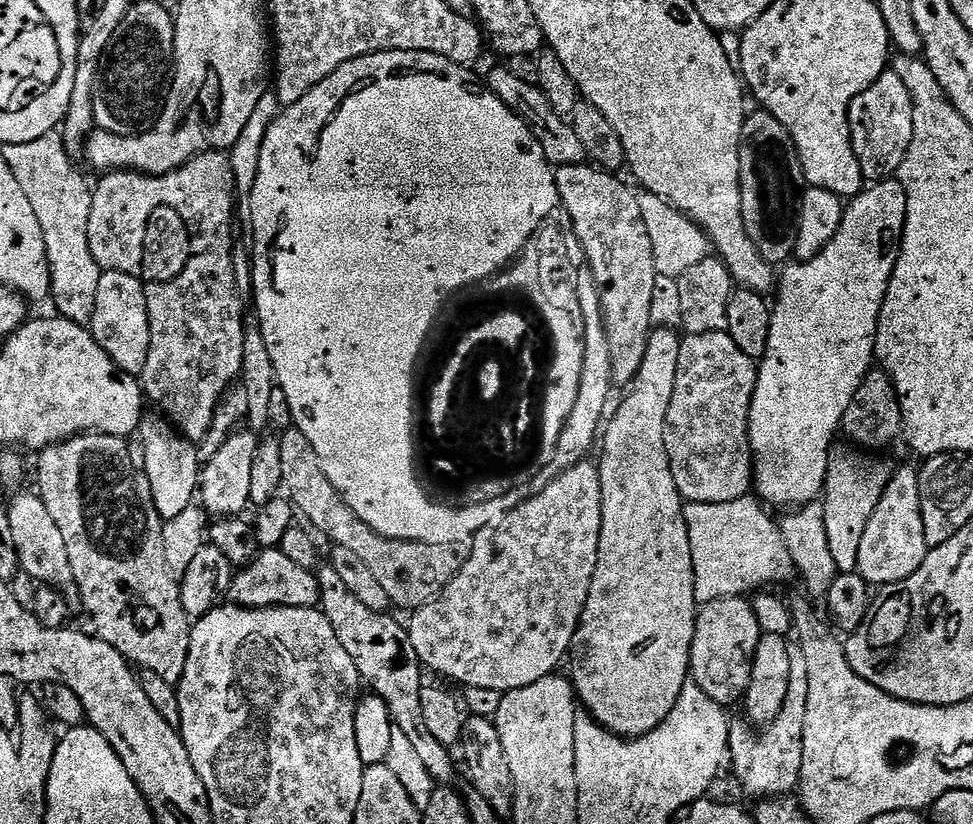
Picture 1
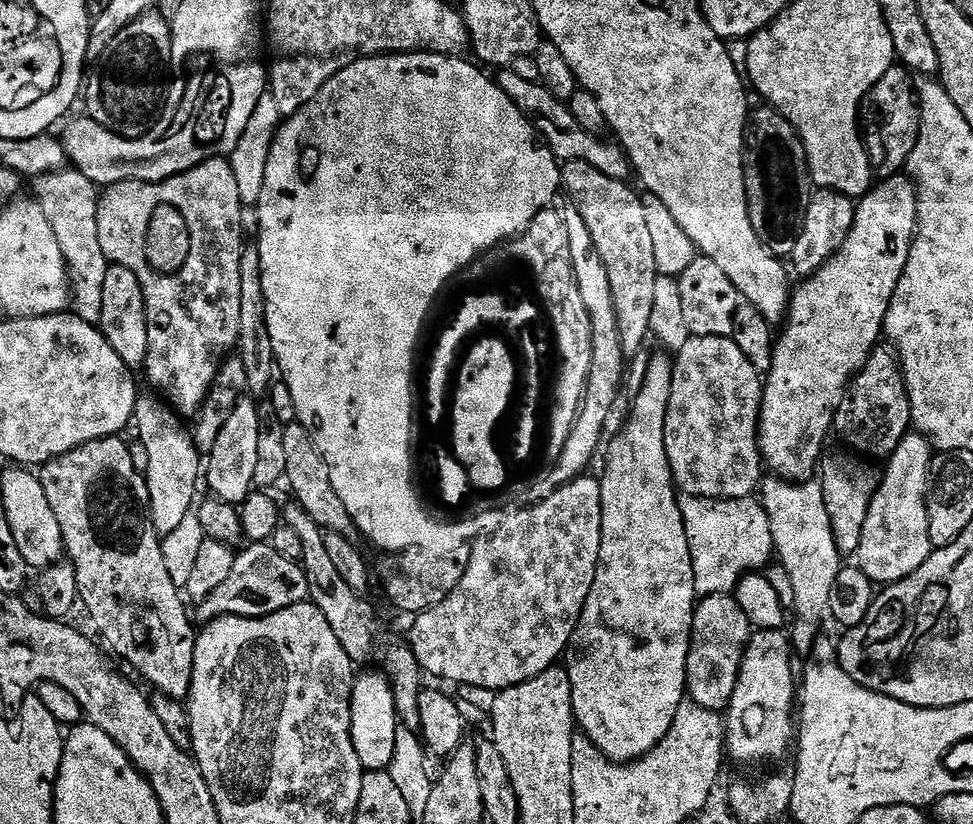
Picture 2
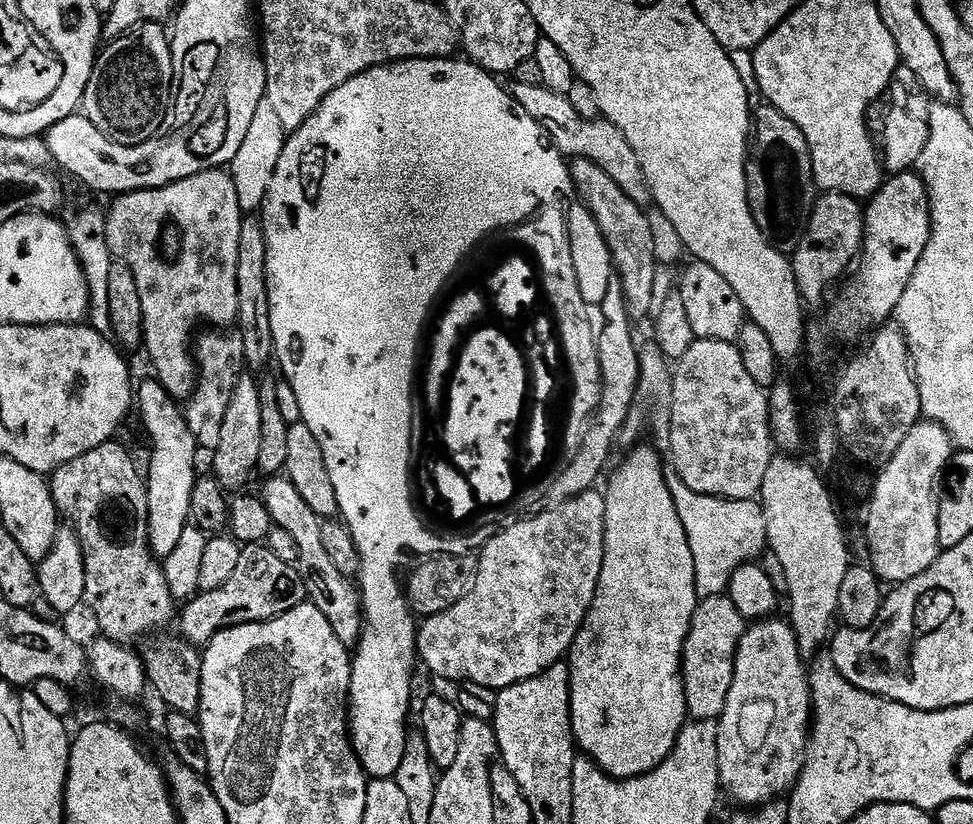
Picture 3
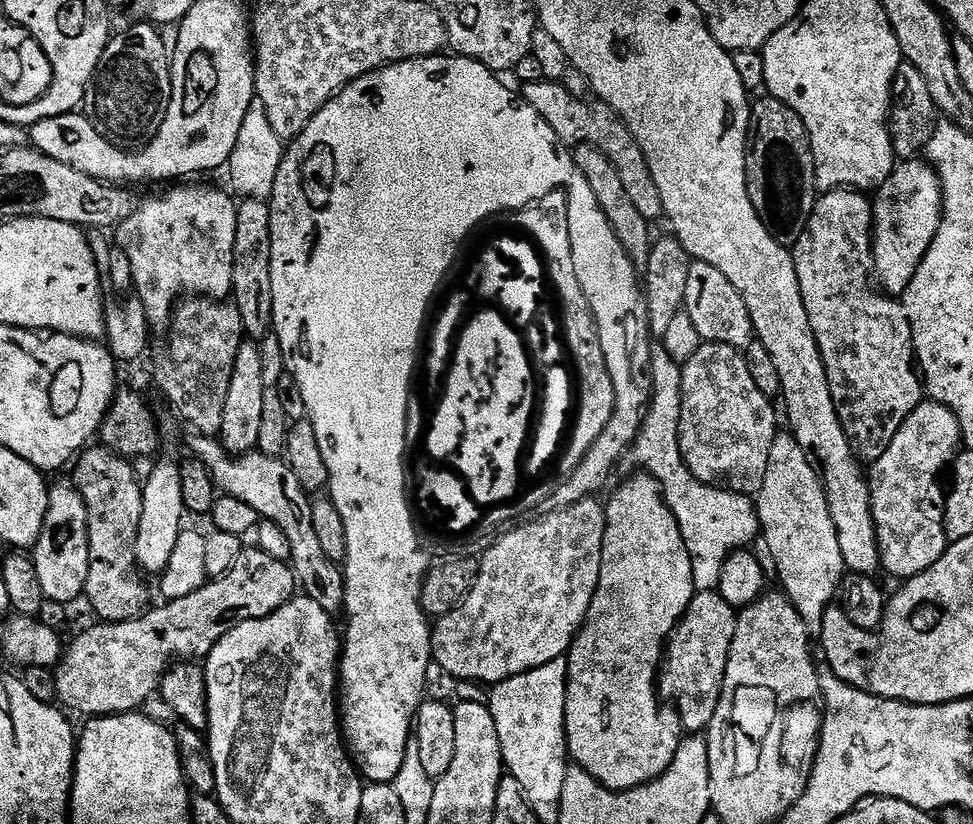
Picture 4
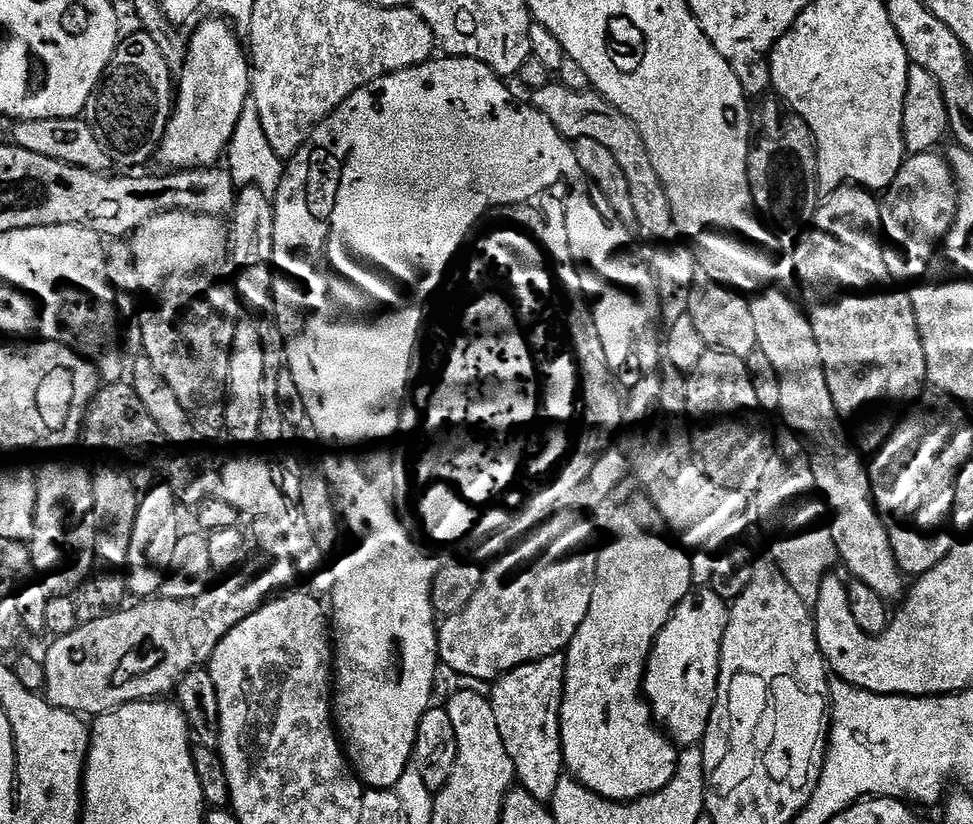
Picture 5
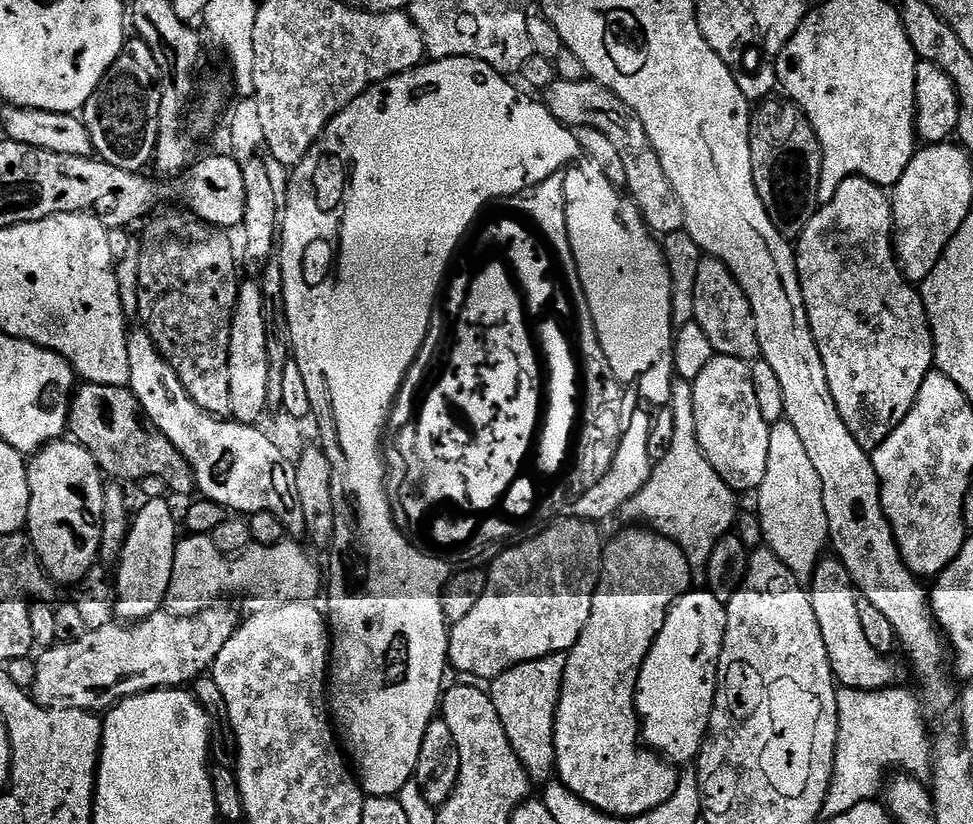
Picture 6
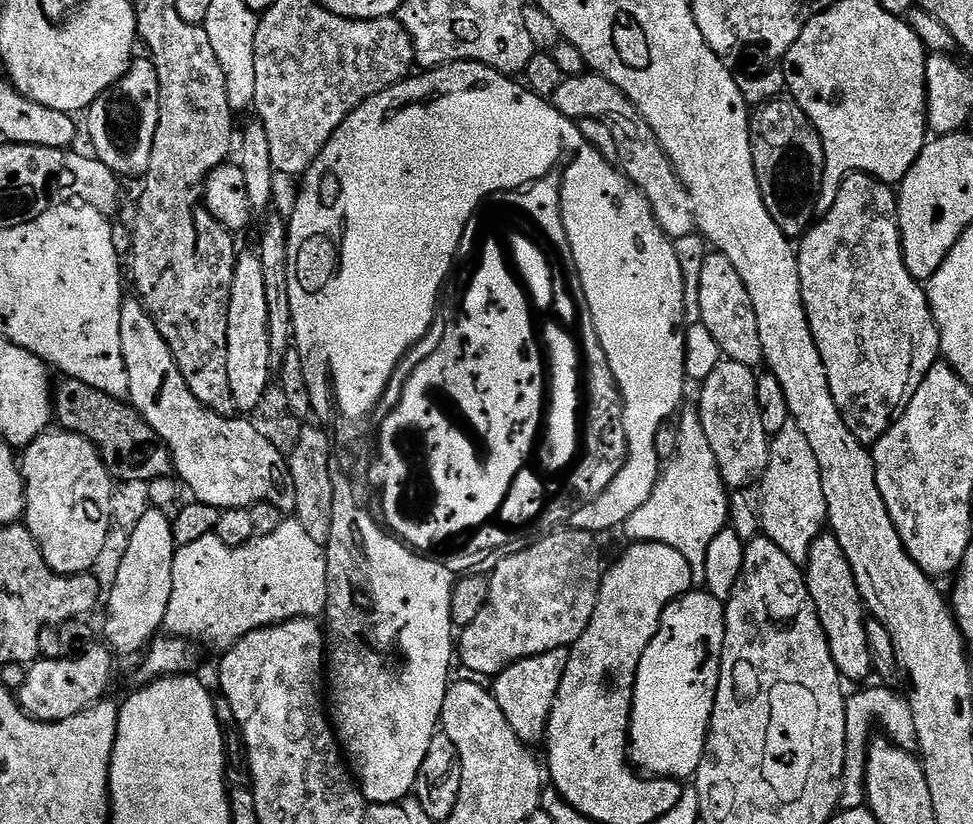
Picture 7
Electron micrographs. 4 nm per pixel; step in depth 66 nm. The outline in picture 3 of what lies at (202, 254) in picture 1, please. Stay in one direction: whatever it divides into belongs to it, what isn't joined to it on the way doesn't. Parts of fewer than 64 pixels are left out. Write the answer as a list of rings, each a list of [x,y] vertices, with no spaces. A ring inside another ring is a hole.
[[[211,168],[210,170],[206,170],[202,174],[194,174],[190,178],[182,178],[178,182],[174,182],[173,184],[167,184],[166,186],[162,186],[161,188],[151,188],[150,190],[138,190],[137,192],[125,192],[123,194],[117,195],[115,197],[116,200],[112,204],[112,209],[106,212],[107,220],[105,222],[105,232],[106,232],[106,242],[109,244],[109,250],[112,252],[113,257],[117,261],[123,261],[126,266],[133,271],[134,279],[138,284],[138,295],[142,302],[142,318],[144,319],[144,328],[143,328],[143,341],[142,348],[148,351],[148,356],[152,359],[152,368],[154,371],[155,379],[159,380],[160,385],[168,391],[168,393],[173,396],[175,400],[178,402],[187,401],[188,397],[192,395],[192,391],[196,389],[196,377],[198,375],[196,371],[196,361],[194,359],[193,353],[190,351],[190,345],[194,340],[194,331],[192,332],[192,327],[195,326],[199,320],[205,320],[205,325],[208,326],[232,326],[237,323],[238,320],[238,244],[239,238],[242,231],[242,224],[245,220],[246,213],[239,206],[238,200],[238,191],[235,189],[235,183],[232,181],[232,175],[228,170],[224,168]]]

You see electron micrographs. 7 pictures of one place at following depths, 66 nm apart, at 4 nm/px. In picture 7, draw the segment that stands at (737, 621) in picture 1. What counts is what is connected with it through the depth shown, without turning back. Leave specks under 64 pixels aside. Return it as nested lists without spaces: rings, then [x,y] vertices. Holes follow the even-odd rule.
[[[693,590],[679,596],[660,619],[658,634],[646,646],[642,662],[636,671],[636,689],[632,695],[632,724],[628,727],[630,760],[637,769],[652,778],[667,778],[681,782],[695,777],[704,757],[708,727],[720,681],[720,659],[724,649],[725,605],[706,590]]]

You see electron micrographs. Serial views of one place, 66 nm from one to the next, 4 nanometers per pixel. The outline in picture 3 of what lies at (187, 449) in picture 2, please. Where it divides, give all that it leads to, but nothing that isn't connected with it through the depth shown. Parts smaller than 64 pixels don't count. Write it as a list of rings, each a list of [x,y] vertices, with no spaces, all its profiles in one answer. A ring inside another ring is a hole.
[[[149,378],[135,385],[134,408],[140,411],[144,432],[152,439],[148,485],[148,541],[152,555],[167,558],[182,538],[182,530],[190,527],[190,498],[198,479],[196,452],[198,445],[186,422],[181,405],[171,396],[159,380]]]

